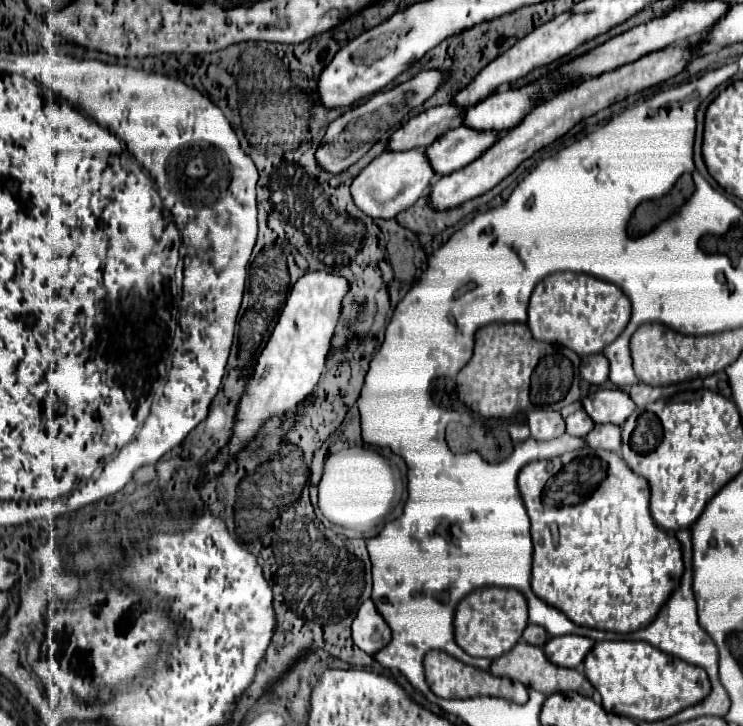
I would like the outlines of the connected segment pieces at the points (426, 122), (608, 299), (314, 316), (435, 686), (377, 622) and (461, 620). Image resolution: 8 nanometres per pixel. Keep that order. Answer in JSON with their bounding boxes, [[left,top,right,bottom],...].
[[387,106,463,152],[527,272,631,356],[205,272,349,476],[423,650,529,704],[353,600,391,654],[453,588,527,660]]

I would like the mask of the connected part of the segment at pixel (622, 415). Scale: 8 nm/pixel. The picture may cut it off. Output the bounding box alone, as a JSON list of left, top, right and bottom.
[581,390,633,426]

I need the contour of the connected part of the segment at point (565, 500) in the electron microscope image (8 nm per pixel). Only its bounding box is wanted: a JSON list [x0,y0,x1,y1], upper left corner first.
[517,446,683,632]

